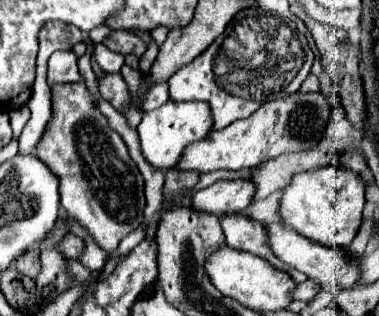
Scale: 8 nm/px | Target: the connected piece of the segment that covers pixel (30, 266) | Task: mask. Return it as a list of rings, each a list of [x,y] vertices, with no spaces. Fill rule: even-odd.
[[[39,248],[31,250],[29,254],[25,254],[23,258],[19,258],[17,262],[17,268],[23,276],[29,276],[29,278],[35,278],[37,272],[39,272]]]

